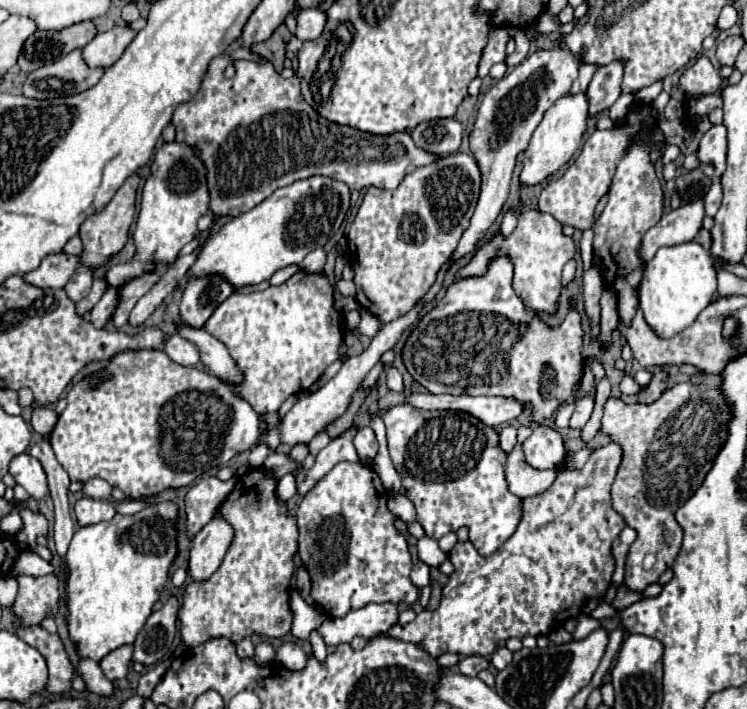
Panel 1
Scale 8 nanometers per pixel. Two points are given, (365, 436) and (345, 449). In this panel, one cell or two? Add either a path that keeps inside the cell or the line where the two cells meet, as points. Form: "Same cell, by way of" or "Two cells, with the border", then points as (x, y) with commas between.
Two cells, with the border (357, 430), (356, 435), (353, 439), (356, 452), (358, 453), (360, 460), (363, 460), (364, 462), (367, 462), (370, 465)

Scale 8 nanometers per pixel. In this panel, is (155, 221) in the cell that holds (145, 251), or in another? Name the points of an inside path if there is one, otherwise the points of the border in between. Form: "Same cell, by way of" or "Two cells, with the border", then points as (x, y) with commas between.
Same cell, by way of (145, 239)

